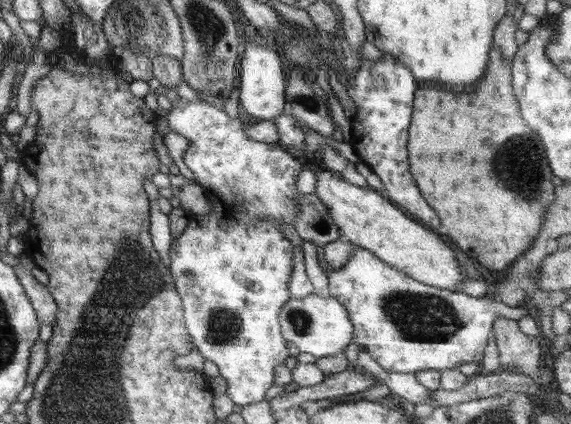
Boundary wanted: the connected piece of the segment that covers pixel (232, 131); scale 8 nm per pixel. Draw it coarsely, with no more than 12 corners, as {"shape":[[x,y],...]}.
{"shape":[[206,101],[163,113],[211,204],[170,266],[245,406],[289,358],[303,166]]}

